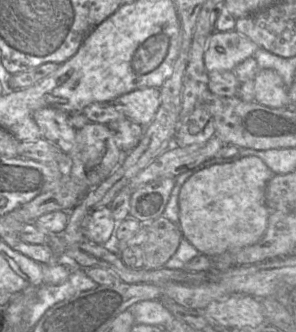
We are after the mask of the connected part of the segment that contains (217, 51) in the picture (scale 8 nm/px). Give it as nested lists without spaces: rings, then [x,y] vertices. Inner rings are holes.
[[[233,30],[230,32],[214,31],[208,40],[204,53],[207,72],[233,71],[233,69],[253,57],[260,47],[248,37]]]

